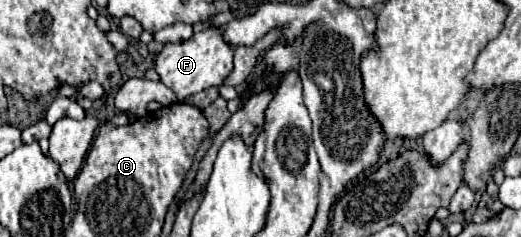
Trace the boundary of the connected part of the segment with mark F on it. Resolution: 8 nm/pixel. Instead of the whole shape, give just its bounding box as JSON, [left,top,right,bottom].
[155,26,233,100]

